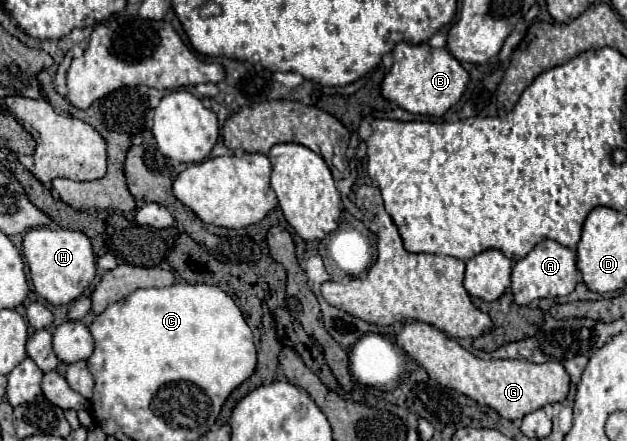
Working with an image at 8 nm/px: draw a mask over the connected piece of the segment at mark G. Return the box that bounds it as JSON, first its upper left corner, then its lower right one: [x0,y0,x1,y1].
[397,321,569,419]

